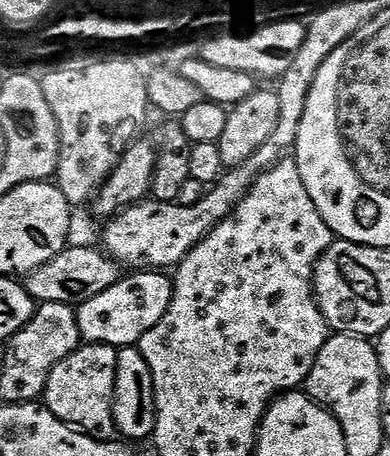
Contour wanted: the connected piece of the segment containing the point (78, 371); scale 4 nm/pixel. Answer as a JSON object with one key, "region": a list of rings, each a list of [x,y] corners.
{"region":[[[84,344],[79,350],[58,363],[50,372],[50,380],[46,380],[46,388],[42,399],[43,405],[58,420],[85,434],[101,440],[108,440],[117,433],[112,401],[114,400],[114,384],[116,383],[115,346]]]}

